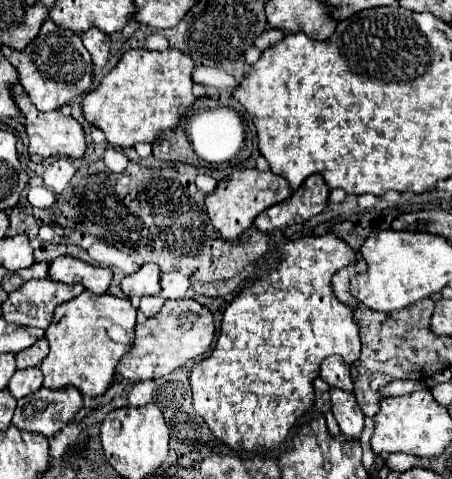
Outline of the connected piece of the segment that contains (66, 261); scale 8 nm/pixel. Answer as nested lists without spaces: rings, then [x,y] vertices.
[[[57,257],[49,263],[49,279],[59,283],[81,283],[91,293],[101,295],[107,291],[113,273],[107,267],[89,265],[75,257]]]

